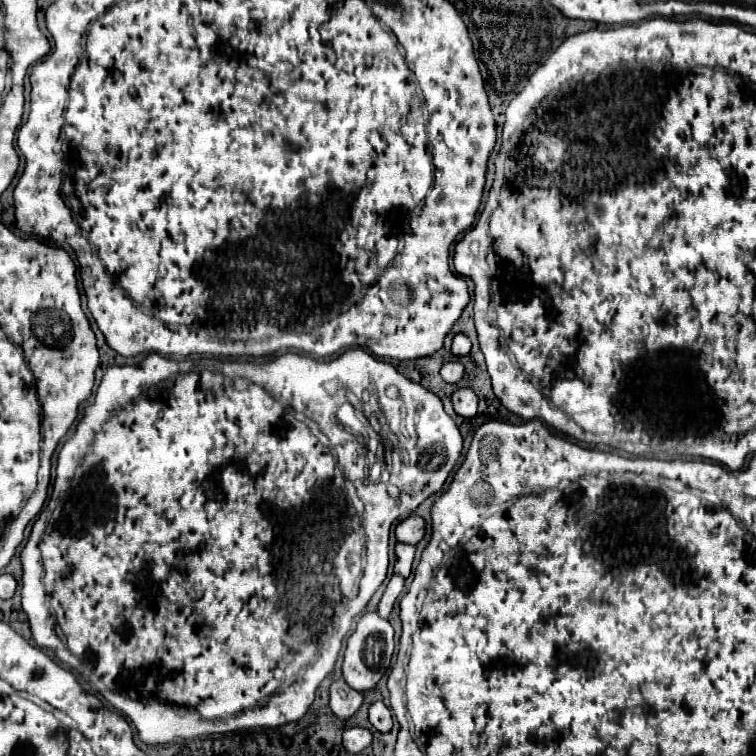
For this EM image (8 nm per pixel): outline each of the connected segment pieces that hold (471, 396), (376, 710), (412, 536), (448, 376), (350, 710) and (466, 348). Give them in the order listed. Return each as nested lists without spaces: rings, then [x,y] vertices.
[[[457,389],[453,393],[453,409],[459,417],[465,419],[473,419],[477,415],[477,395],[473,393],[473,389]]]
[[[377,701],[369,707],[369,723],[381,731],[381,733],[389,733],[393,727],[393,715],[387,709],[387,705],[383,701]]]
[[[413,513],[407,519],[399,521],[395,535],[397,535],[397,541],[401,541],[401,543],[417,545],[423,539],[423,535],[425,535],[425,521],[423,521],[423,517]]]
[[[445,363],[441,367],[441,377],[447,381],[447,383],[453,383],[457,385],[465,375],[465,367],[461,363]]]
[[[337,679],[331,685],[331,709],[339,719],[351,717],[363,703],[363,693],[357,689],[351,689],[345,679]]]
[[[455,335],[451,351],[453,351],[455,357],[465,357],[465,355],[469,355],[469,351],[471,351],[471,341],[469,341],[465,335]]]

